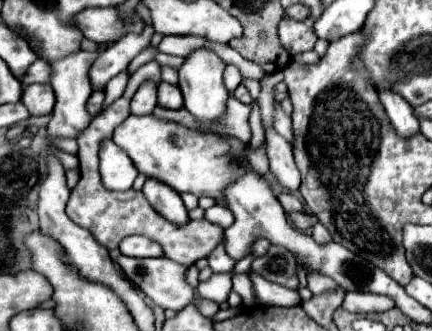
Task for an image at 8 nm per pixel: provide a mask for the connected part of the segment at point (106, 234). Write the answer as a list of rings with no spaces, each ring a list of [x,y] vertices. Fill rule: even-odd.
[[[148,62],[144,66],[140,66],[132,76],[130,76],[130,82],[126,86],[126,92],[124,96],[120,96],[114,104],[110,104],[106,110],[102,110],[94,120],[92,120],[92,126],[88,126],[80,138],[78,138],[78,160],[80,160],[80,172],[82,172],[82,178],[80,182],[74,186],[72,194],[70,194],[70,200],[68,200],[68,206],[66,206],[66,214],[80,226],[88,228],[92,232],[92,236],[108,250],[114,250],[118,248],[118,244],[126,238],[126,236],[132,236],[132,234],[140,234],[140,236],[146,236],[154,242],[158,242],[164,250],[164,256],[178,262],[178,264],[184,264],[184,266],[192,266],[196,260],[200,258],[206,258],[216,246],[218,242],[222,240],[222,228],[208,222],[208,220],[192,220],[188,222],[184,228],[176,226],[176,224],[170,224],[166,218],[162,218],[150,204],[148,200],[144,198],[142,192],[136,192],[136,190],[126,190],[126,192],[112,192],[112,190],[106,190],[100,182],[100,174],[98,174],[98,148],[100,148],[100,142],[106,140],[106,138],[112,138],[112,132],[118,124],[122,124],[128,116],[130,116],[130,100],[134,96],[134,92],[140,88],[140,84],[144,82],[160,82],[162,80],[162,68],[158,62]]]

